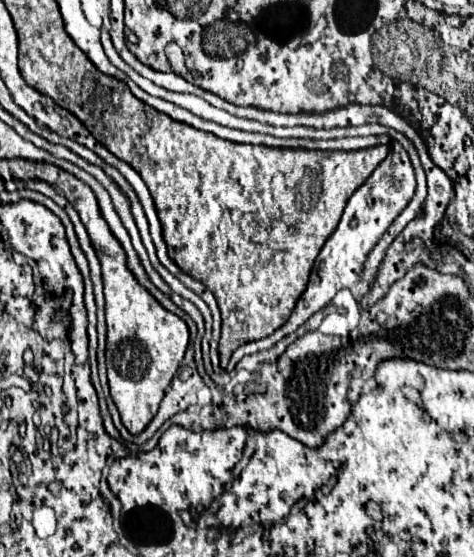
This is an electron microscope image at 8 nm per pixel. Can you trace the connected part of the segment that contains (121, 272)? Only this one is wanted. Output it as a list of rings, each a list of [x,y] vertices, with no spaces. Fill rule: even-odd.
[[[34,163],[34,179],[56,185],[64,197],[78,211],[92,247],[102,265],[104,295],[106,295],[106,325],[108,325],[108,347],[106,347],[106,367],[110,395],[120,411],[124,427],[138,435],[146,429],[152,417],[158,411],[158,405],[164,397],[166,387],[170,385],[188,345],[188,327],[186,323],[164,309],[148,289],[142,289],[126,265],[126,251],[118,239],[110,233],[108,223],[100,215],[100,207],[92,189],[78,177],[66,173],[64,169],[50,163]]]

